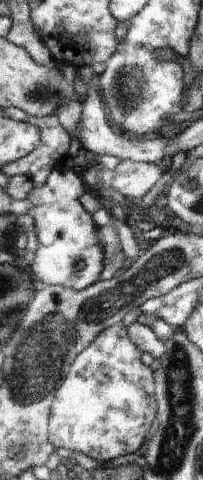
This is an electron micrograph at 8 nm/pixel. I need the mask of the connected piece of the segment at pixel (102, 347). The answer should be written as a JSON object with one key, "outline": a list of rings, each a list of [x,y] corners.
{"outline":[[[122,321],[102,330],[72,362],[72,366],[57,389],[54,400],[54,418],[49,418],[50,442],[62,454],[80,452],[99,463],[138,454],[158,426],[158,400],[154,396],[153,371],[155,366],[142,364],[140,349],[129,337]]]}

